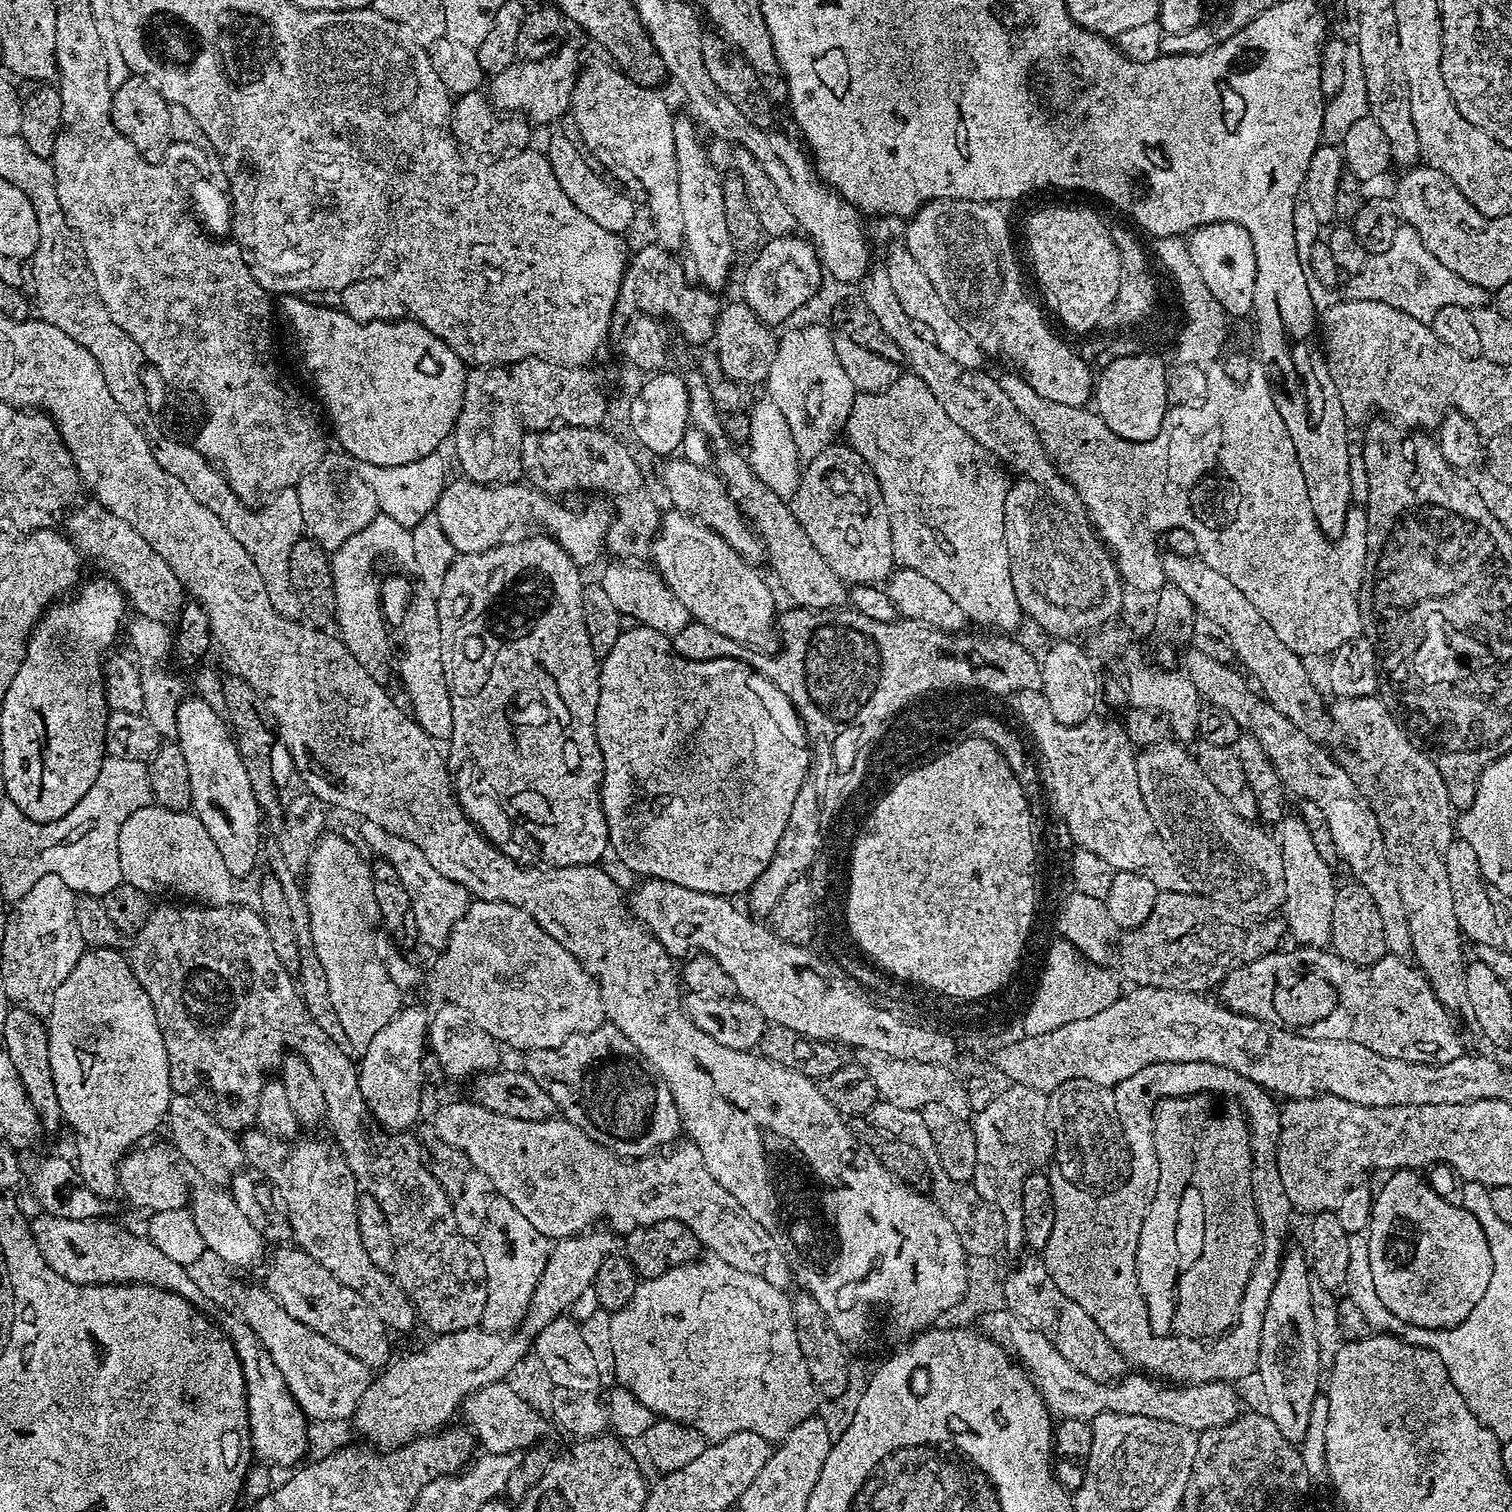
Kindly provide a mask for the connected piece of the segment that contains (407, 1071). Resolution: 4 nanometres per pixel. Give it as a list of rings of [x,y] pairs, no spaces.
[[[401,1007],[396,1017],[363,1049],[358,1067],[358,1083],[364,1107],[379,1127],[395,1134],[411,1129],[420,1112],[420,1088],[422,1089],[421,1060],[426,1055],[426,1037],[430,1020],[420,1008]]]

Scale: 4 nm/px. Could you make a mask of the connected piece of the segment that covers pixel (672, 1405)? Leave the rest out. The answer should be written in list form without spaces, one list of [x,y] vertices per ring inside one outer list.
[[[709,1255],[707,1259],[693,1258],[686,1264],[669,1266],[662,1274],[641,1279],[636,1285],[630,1302],[626,1302],[626,1306],[622,1306],[622,1310],[611,1313],[609,1322],[610,1340],[608,1341],[607,1351],[610,1353],[611,1371],[616,1371],[617,1378],[624,1383],[621,1385],[632,1394],[641,1407],[647,1408],[657,1417],[660,1415],[668,1419],[653,1419],[642,1437],[644,1452],[648,1455],[649,1462],[657,1468],[657,1473],[660,1474],[678,1470],[682,1466],[694,1462],[694,1458],[698,1458],[702,1441],[700,1441],[700,1436],[696,1432],[709,1436],[707,1439],[712,1442],[722,1439],[723,1436],[729,1436],[732,1432],[756,1432],[760,1436],[772,1438],[772,1435],[779,1428],[787,1430],[792,1425],[808,1419],[817,1411],[816,1400],[818,1401],[818,1393],[816,1387],[812,1384],[806,1362],[802,1358],[800,1345],[795,1341],[796,1321],[794,1319],[794,1310],[792,1306],[788,1306],[788,1302],[784,1298],[785,1293],[779,1288],[770,1286],[770,1282],[766,1282],[764,1277],[755,1271],[745,1270],[743,1267],[730,1262],[722,1262],[714,1255]]]

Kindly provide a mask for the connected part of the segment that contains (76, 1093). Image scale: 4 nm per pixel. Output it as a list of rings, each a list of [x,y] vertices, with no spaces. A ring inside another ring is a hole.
[[[88,950],[84,957],[70,970],[70,975],[66,977],[66,982],[58,986],[58,994],[54,994],[54,1006],[46,1018],[48,1030],[48,1045],[50,1046],[50,1070],[54,1080],[54,1090],[58,1096],[58,1106],[65,1125],[76,1131],[76,1156],[74,1164],[80,1173],[80,1177],[89,1182],[96,1192],[103,1197],[112,1198],[118,1192],[118,1169],[125,1159],[127,1148],[132,1148],[143,1136],[148,1136],[156,1127],[161,1127],[162,1121],[168,1115],[168,1105],[174,1099],[172,1083],[170,1082],[170,1068],[166,1058],[166,1046],[162,1042],[162,1030],[156,1021],[154,1006],[150,998],[142,990],[138,978],[134,978],[131,963],[126,959],[125,953],[112,952],[113,950]]]

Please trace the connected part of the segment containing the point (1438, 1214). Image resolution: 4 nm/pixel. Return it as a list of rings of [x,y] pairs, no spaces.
[[[1396,1170],[1375,1193],[1372,1202],[1370,1247],[1374,1286],[1386,1308],[1402,1322],[1423,1328],[1457,1328],[1482,1302],[1492,1277],[1490,1242],[1474,1214],[1460,1204],[1446,1202],[1430,1190],[1427,1179],[1416,1170]]]

